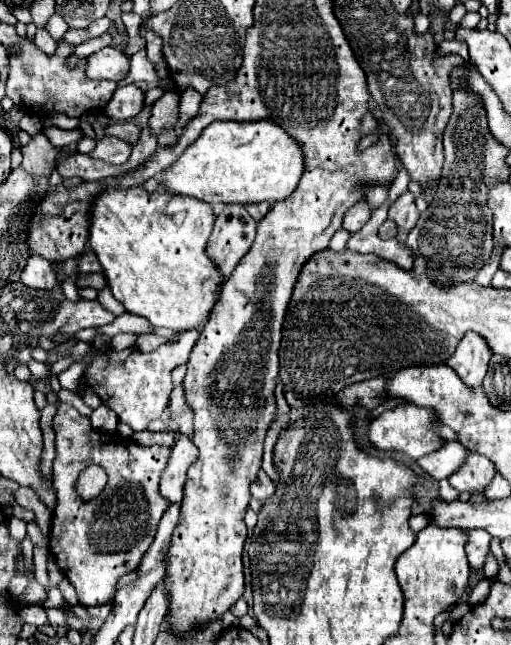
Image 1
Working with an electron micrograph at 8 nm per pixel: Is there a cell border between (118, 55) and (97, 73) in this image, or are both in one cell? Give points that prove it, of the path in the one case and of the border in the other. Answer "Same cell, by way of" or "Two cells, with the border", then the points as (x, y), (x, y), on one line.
Same cell, by way of (105, 63)

